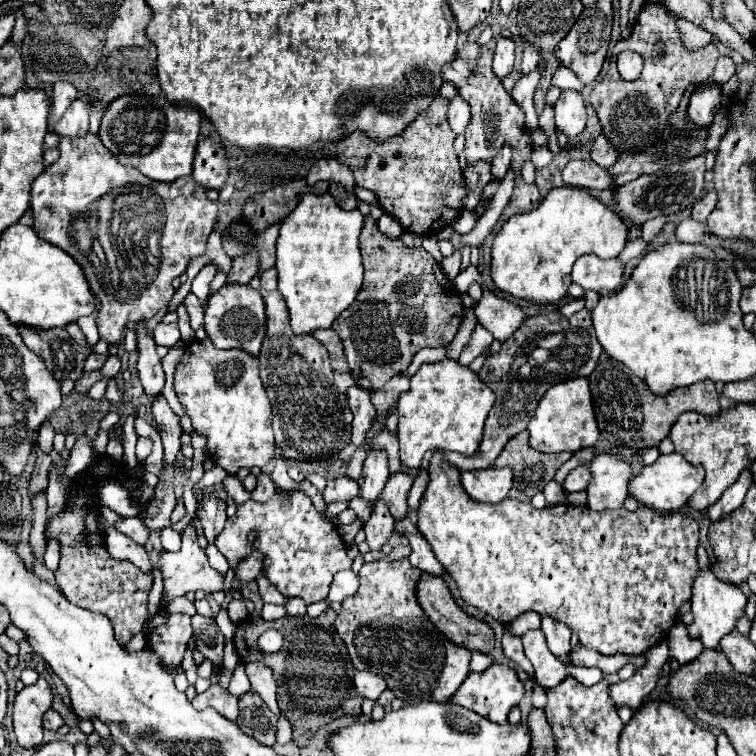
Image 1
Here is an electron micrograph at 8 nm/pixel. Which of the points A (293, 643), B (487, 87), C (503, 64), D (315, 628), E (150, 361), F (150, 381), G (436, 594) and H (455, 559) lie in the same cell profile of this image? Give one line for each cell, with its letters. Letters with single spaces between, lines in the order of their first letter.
A D
B
C
E F
G
H

